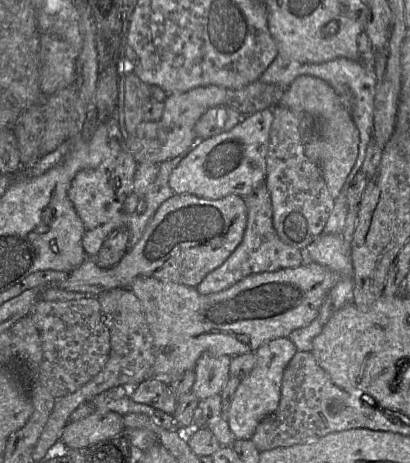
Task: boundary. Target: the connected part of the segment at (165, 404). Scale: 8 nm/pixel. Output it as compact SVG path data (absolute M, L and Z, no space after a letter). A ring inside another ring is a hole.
M150 378L128 390L129 397L137 403L146 404L173 416L176 410L176 398L166 383Z

